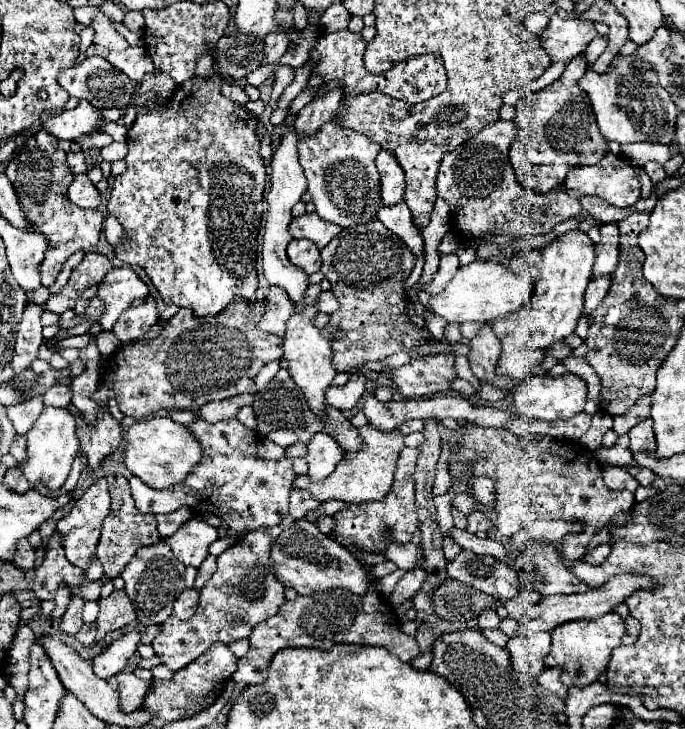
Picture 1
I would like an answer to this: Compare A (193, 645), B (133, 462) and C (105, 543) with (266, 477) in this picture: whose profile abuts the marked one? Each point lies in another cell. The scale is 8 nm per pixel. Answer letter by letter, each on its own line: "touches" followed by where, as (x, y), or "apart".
A: touches (267, 526)
B: touches (186, 476)
C: touches (134, 502)

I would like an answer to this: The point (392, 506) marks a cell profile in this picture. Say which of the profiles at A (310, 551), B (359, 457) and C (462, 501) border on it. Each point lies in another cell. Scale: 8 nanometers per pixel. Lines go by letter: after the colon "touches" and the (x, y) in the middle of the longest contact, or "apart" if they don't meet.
A: touches (341, 545)
B: touches (390, 486)
C: apart

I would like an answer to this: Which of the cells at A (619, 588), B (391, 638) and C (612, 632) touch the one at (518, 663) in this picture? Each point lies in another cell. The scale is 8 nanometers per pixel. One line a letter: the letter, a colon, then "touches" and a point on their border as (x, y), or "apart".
A: touches (541, 631)
B: apart
C: touches (549, 651)

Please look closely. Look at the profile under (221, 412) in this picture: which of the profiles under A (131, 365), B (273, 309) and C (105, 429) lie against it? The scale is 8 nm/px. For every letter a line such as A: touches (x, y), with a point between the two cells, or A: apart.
A: touches (225, 399)
B: apart
C: apart

